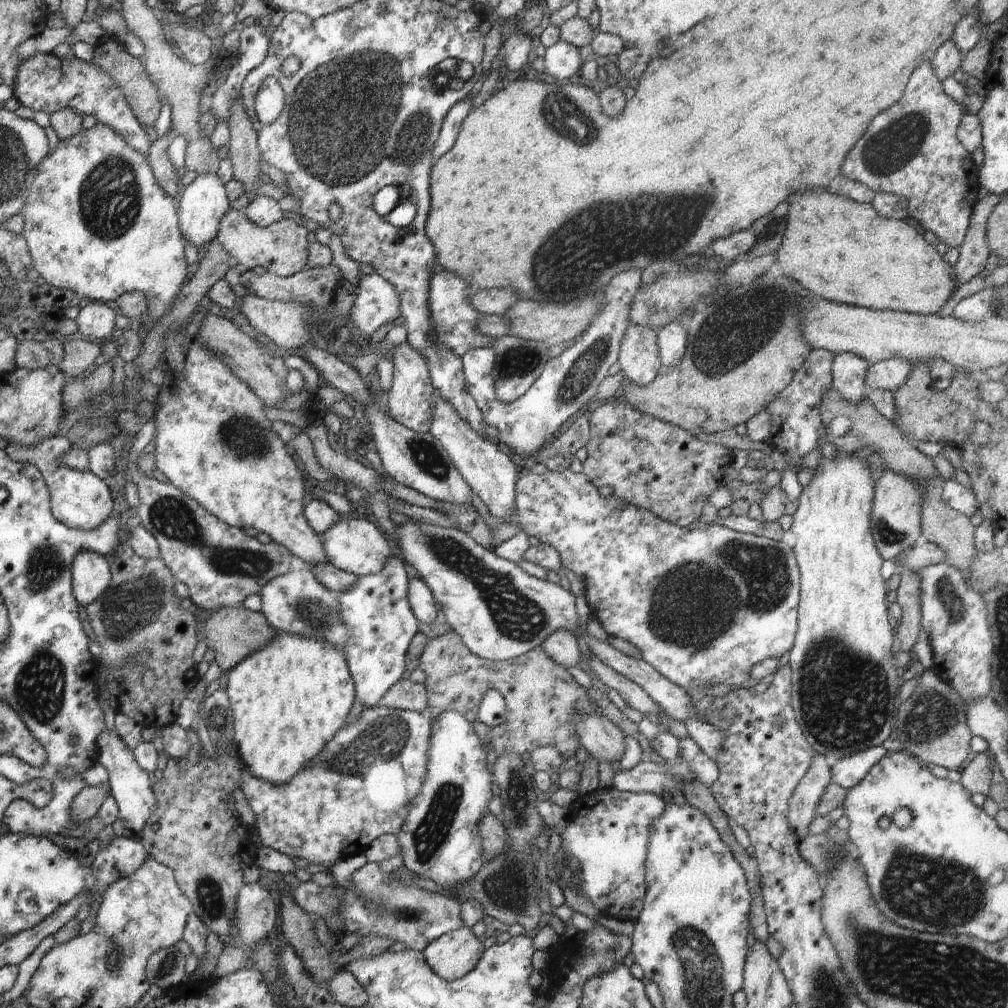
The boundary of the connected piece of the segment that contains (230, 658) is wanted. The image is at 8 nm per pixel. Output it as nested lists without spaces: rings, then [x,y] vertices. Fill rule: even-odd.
[[[244,605],[238,608],[219,608],[219,610],[204,611],[204,618],[200,620],[202,634],[206,638],[207,648],[214,650],[215,660],[221,672],[227,672],[246,660],[250,654],[262,650],[268,642],[272,642],[278,631],[266,620],[261,612],[246,609]]]

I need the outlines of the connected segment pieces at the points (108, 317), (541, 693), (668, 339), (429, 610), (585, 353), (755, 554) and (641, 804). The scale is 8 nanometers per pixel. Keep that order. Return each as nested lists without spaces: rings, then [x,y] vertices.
[[[86,301],[75,320],[79,336],[104,343],[115,329],[116,313],[103,302]]]
[[[450,630],[442,636],[429,639],[420,655],[418,667],[426,674],[426,714],[430,721],[438,720],[446,710],[456,710],[464,718],[468,718],[468,722],[477,724],[479,706],[486,692],[496,689],[502,694],[507,710],[506,720],[498,726],[474,726],[480,744],[490,750],[486,746],[489,744],[498,758],[504,752],[534,754],[536,748],[552,746],[567,761],[576,756],[576,749],[580,747],[572,718],[576,714],[594,712],[598,716],[601,713],[600,707],[590,699],[587,690],[565,668],[556,664],[542,647],[536,647],[504,662],[490,662],[472,654],[462,638]]]
[[[672,321],[655,330],[658,352],[663,365],[678,366],[682,362],[688,344],[687,331],[684,328],[682,323]]]
[[[411,572],[408,578],[408,600],[412,614],[419,622],[433,624],[441,620],[440,612],[436,608],[437,600],[430,587],[415,573]]]
[[[636,268],[616,274],[603,290],[602,308],[592,320],[590,328],[582,336],[578,336],[576,344],[566,348],[560,356],[548,360],[544,372],[536,378],[528,392],[510,404],[500,402],[496,398],[492,378],[496,358],[491,348],[472,348],[460,356],[468,391],[474,397],[484,422],[497,429],[496,438],[506,444],[513,455],[534,456],[544,443],[556,436],[554,434],[558,428],[570,416],[594,398],[598,386],[609,375],[611,366],[619,358],[624,332],[631,325],[628,322],[628,314],[641,284],[640,277],[641,271]]]
[[[569,468],[563,471],[547,471],[537,475],[531,471],[519,478],[514,486],[514,506],[518,510],[519,524],[529,537],[538,538],[542,544],[556,549],[561,563],[566,570],[582,577],[585,587],[584,596],[588,602],[591,615],[596,617],[609,636],[622,638],[636,646],[638,657],[654,667],[664,678],[680,688],[689,690],[699,688],[705,690],[713,685],[726,684],[730,688],[740,688],[740,685],[750,678],[750,671],[755,664],[763,660],[778,658],[785,660],[787,652],[792,650],[798,630],[798,605],[801,592],[801,574],[793,547],[775,540],[768,540],[758,535],[730,530],[722,524],[710,524],[698,529],[685,529],[654,516],[648,510],[636,508],[632,504],[622,502],[614,494],[602,496],[598,488],[590,482],[590,477],[582,473],[574,473]]]
[[[603,784],[595,791],[579,797],[569,806],[570,824],[559,836],[564,850],[563,865],[558,866],[554,878],[561,888],[568,887],[582,896],[586,896],[600,914],[618,920],[638,918],[644,906],[646,896],[646,856],[648,856],[648,838],[652,820],[664,814],[664,799],[656,794],[634,794],[618,790],[616,787]]]

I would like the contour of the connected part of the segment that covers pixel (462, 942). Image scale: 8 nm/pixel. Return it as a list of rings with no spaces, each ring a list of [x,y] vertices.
[[[464,926],[435,938],[421,953],[434,974],[452,982],[472,972],[484,951],[480,938]]]

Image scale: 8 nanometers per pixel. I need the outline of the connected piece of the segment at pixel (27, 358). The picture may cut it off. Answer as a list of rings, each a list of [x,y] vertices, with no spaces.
[[[57,339],[47,341],[24,341],[18,344],[14,354],[17,368],[36,370],[54,364],[57,366],[64,354],[64,343]]]

